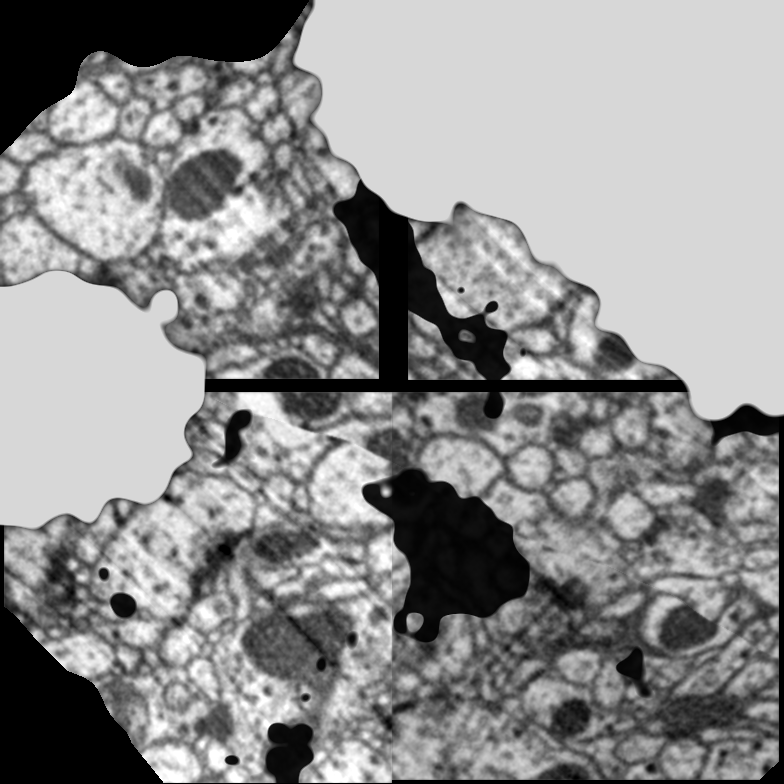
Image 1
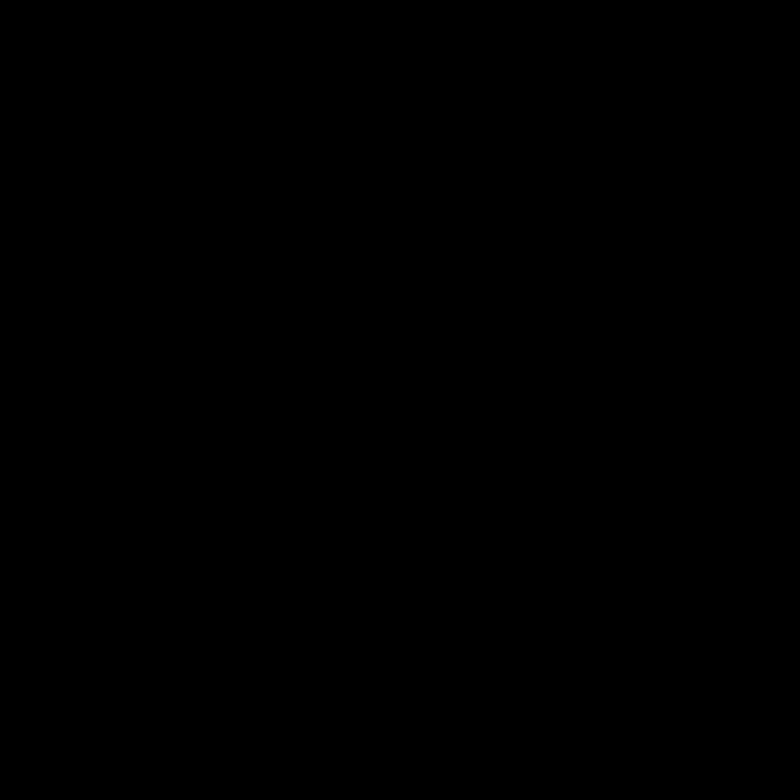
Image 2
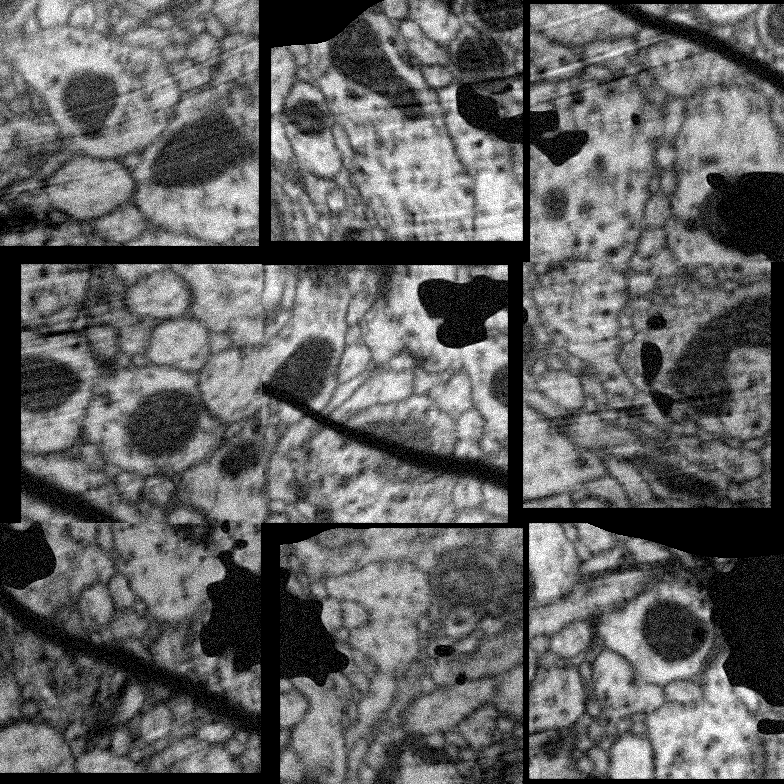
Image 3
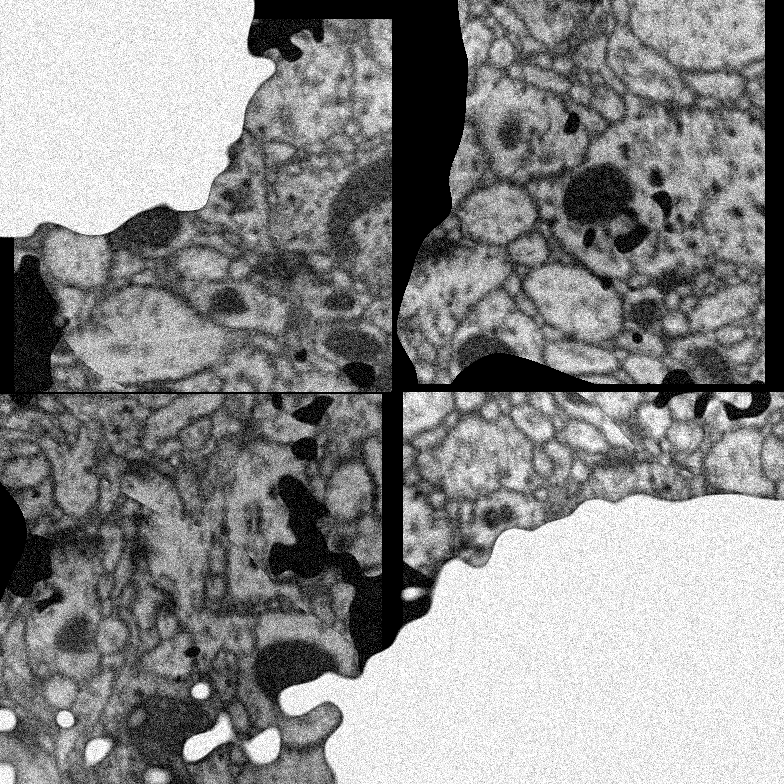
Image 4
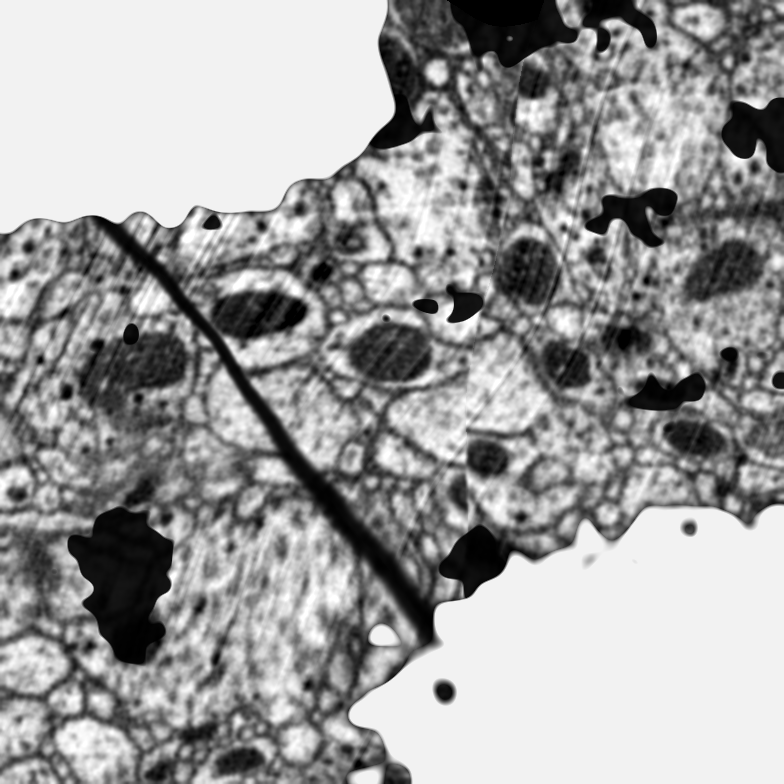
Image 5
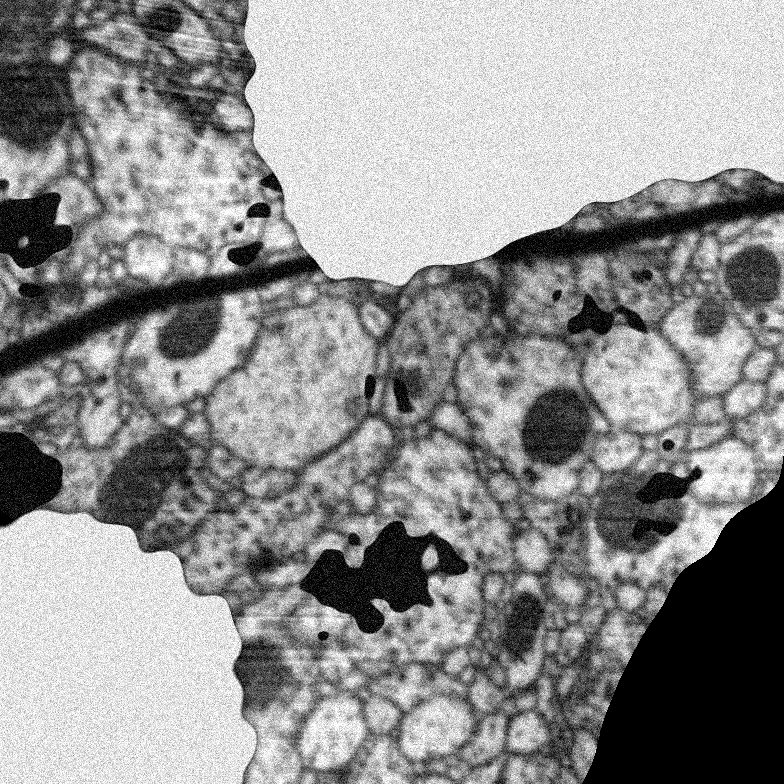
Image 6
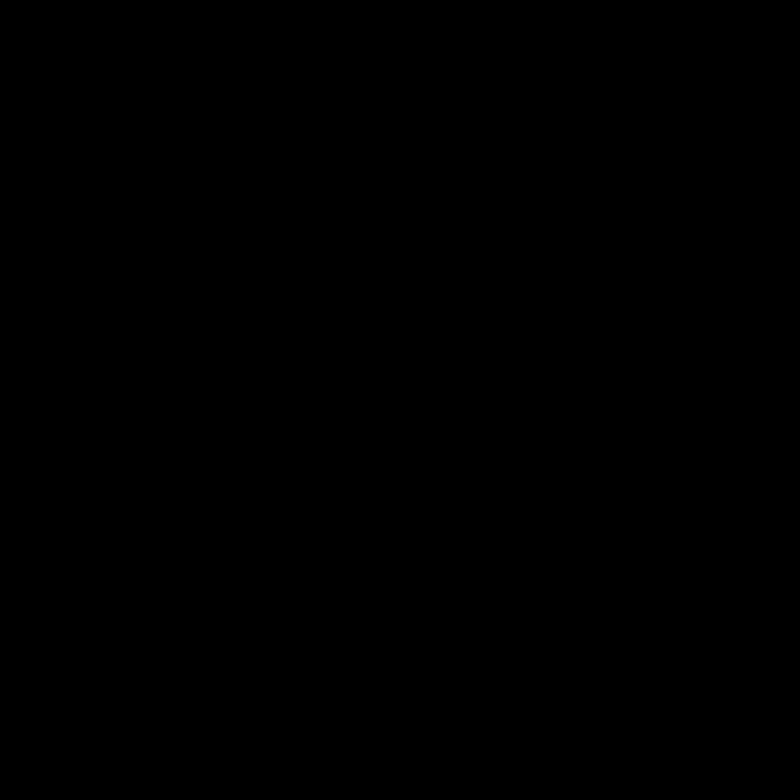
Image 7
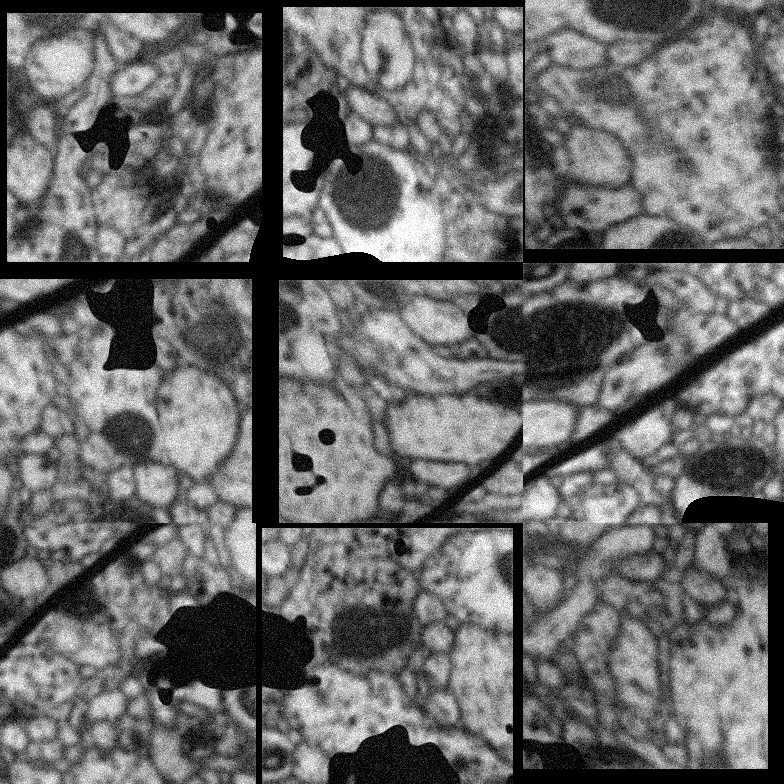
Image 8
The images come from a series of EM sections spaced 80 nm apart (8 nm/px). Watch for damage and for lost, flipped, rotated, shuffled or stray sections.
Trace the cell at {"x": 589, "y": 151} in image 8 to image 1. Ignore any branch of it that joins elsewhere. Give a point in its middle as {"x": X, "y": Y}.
{"x": 630, "y": 518}

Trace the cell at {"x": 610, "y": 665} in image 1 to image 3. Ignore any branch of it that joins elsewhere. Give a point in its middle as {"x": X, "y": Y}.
{"x": 281, "y": 72}

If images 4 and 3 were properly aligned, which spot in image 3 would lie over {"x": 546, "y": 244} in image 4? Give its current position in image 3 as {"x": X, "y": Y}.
{"x": 136, "y": 212}

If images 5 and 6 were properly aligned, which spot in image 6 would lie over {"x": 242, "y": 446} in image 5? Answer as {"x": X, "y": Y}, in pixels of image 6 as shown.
{"x": 309, "y": 465}

